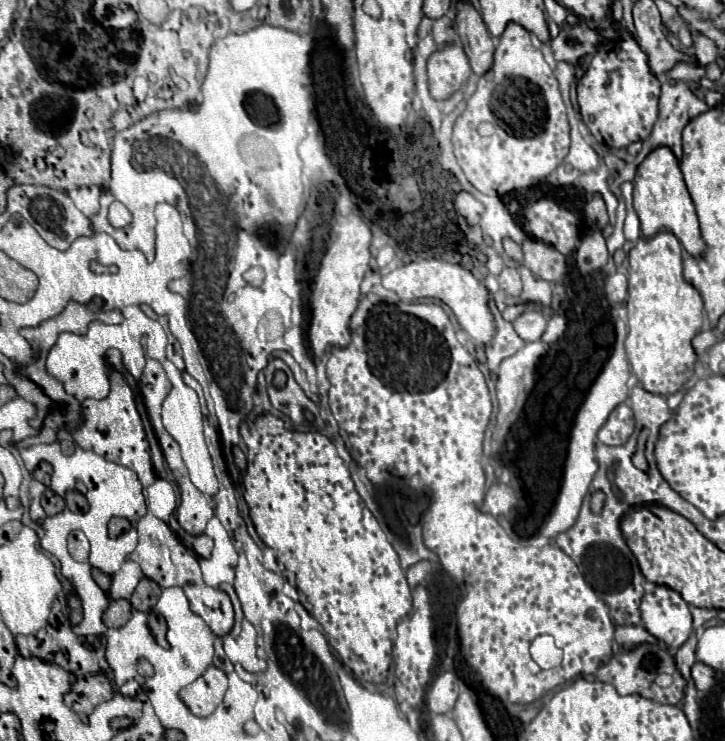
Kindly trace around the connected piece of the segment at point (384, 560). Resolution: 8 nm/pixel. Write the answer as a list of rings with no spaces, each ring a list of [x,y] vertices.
[[[264,413],[264,415],[258,415],[256,421],[252,425],[248,425],[246,421],[240,425],[240,435],[246,443],[246,457],[248,457],[248,467],[246,467],[246,475],[244,475],[244,499],[246,499],[246,505],[250,509],[250,519],[256,527],[256,533],[260,535],[260,539],[274,549],[276,553],[276,559],[288,569],[288,571],[294,571],[296,573],[296,587],[298,591],[308,599],[308,603],[312,603],[312,615],[314,619],[322,625],[326,637],[328,637],[328,643],[332,649],[338,651],[342,663],[346,667],[350,667],[362,681],[368,681],[368,683],[384,683],[386,677],[388,677],[388,669],[390,669],[390,663],[392,663],[392,635],[396,631],[396,625],[398,621],[410,613],[412,609],[412,591],[408,587],[408,581],[406,581],[406,575],[400,567],[400,561],[398,561],[398,555],[394,551],[394,547],[390,545],[390,541],[386,539],[386,533],[382,531],[380,523],[376,521],[376,517],[370,513],[370,509],[364,505],[362,497],[358,495],[356,487],[354,487],[354,481],[350,477],[350,471],[348,467],[344,465],[344,461],[340,459],[340,455],[336,453],[336,447],[332,445],[332,441],[318,433],[318,431],[294,431],[294,429],[288,429],[286,423],[278,417],[274,417],[272,413]]]

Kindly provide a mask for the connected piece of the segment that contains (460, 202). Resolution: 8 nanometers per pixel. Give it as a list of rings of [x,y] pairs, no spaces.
[[[462,191],[462,193],[458,195],[458,199],[456,199],[456,209],[458,209],[458,213],[460,213],[462,217],[468,219],[468,211],[480,211],[482,205],[480,205],[472,195],[468,195],[468,193]]]

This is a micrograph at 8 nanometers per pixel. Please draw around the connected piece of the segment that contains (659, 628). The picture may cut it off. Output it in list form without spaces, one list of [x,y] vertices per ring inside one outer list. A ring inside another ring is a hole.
[[[656,585],[652,593],[644,593],[640,601],[642,625],[650,635],[664,641],[670,649],[678,649],[692,633],[692,615],[688,603],[666,585]]]

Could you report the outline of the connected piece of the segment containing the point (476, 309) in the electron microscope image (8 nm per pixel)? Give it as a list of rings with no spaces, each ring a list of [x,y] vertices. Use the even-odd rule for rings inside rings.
[[[422,259],[408,265],[402,265],[388,275],[382,277],[382,287],[394,291],[402,301],[414,301],[414,299],[440,299],[446,303],[452,313],[456,315],[460,327],[476,341],[476,343],[490,343],[494,337],[494,319],[488,311],[488,291],[486,287],[462,265],[446,263],[440,259]]]

